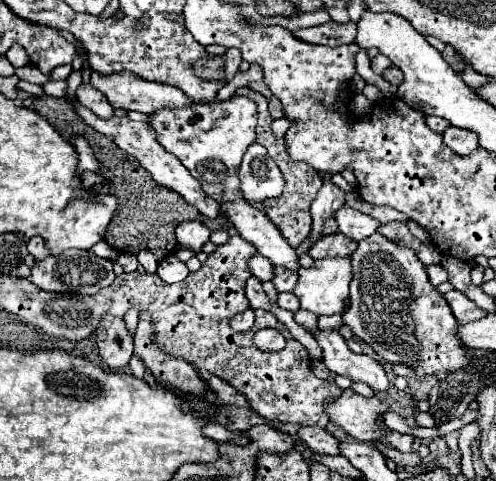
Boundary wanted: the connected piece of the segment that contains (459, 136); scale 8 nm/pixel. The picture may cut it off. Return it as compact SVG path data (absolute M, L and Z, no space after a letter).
M449 126L443 132L443 142L459 156L469 156L479 144L477 144L477 136L475 132L469 130L461 130L461 128L453 128Z

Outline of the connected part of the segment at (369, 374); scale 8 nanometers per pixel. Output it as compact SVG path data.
M335 328L315 330L313 338L321 346L323 362L331 372L343 374L343 376L351 378L353 382L365 382L375 392L387 390L389 378L385 374L385 368L365 354L351 352L347 342L339 334L339 330L335 330Z

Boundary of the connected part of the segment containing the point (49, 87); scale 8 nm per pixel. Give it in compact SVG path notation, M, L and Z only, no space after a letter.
M65 80L45 82L45 84L41 84L41 88L47 96L53 96L53 98L67 96L67 82Z

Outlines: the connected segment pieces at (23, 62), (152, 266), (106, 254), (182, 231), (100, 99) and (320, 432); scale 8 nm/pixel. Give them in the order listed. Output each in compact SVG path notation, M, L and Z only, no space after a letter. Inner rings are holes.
M15 44L5 56L13 64L13 68L21 68L21 66L27 66L29 64L29 56L27 56L27 52L19 44Z
M141 250L139 254L137 254L137 258L139 258L139 264L147 270L147 272L155 272L157 270L157 258L149 252L149 250Z
M105 240L99 241L90 249L96 256L113 260L117 257L118 252L115 248L111 248Z
M185 220L177 226L175 234L177 234L177 242L181 246L187 246L187 248L199 252L201 246L209 240L211 232L201 220Z
M81 84L75 92L75 98L79 100L81 106L87 106L89 110L93 110L99 118L111 118L113 116L113 106L109 104L109 100L105 98L105 94L101 94L97 88L93 88L91 84Z
M303 426L297 432L297 438L301 438L311 448L313 454L333 454L333 456L339 454L339 442L325 428Z

